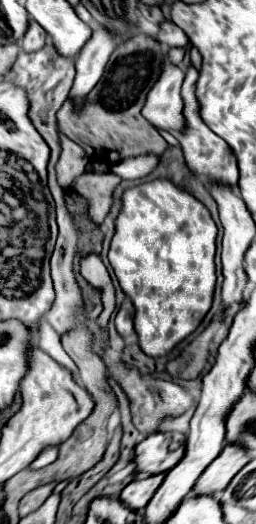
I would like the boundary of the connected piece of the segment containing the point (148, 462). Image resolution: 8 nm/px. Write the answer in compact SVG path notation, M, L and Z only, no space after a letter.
M154 432L136 446L136 470L146 474L164 474L174 468L186 450L182 432Z

